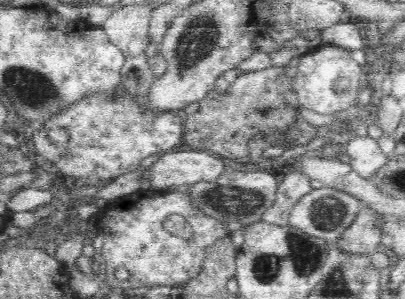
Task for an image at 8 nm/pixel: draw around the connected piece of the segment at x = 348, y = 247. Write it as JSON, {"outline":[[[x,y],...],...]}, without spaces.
{"outline":[[[370,209],[362,210],[354,221],[340,233],[338,240],[334,241],[336,250],[346,254],[370,255],[380,245],[380,234],[376,226],[372,226],[374,213]]]}

